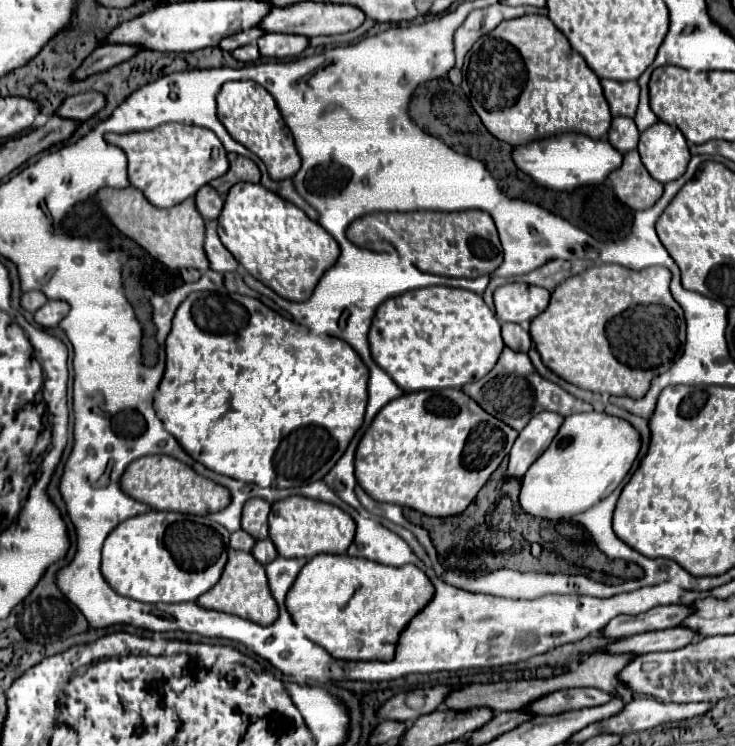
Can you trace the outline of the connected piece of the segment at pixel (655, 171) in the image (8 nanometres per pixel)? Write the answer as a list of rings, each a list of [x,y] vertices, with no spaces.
[[[657,122],[641,132],[637,150],[649,174],[663,184],[681,178],[691,160],[683,132],[665,122]]]

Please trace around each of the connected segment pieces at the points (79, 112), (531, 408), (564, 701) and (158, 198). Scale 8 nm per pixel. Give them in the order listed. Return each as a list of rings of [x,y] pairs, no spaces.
[[[85,92],[85,94],[67,98],[57,110],[57,114],[63,118],[71,118],[75,122],[85,122],[101,108],[105,108],[105,104],[107,104],[107,98],[101,92]]]
[[[511,348],[503,350],[497,366],[489,372],[489,376],[485,376],[477,382],[465,384],[463,392],[469,394],[489,414],[501,418],[505,424],[513,426],[515,430],[523,430],[527,426],[527,422],[543,410],[551,410],[561,416],[569,416],[573,412],[591,412],[593,410],[593,406],[589,402],[583,402],[583,400],[571,396],[561,386],[539,376],[539,372],[531,364],[529,356],[523,352],[515,352]]]
[[[571,688],[571,690],[557,690],[537,702],[533,702],[533,706],[527,706],[527,710],[535,716],[561,714],[567,710],[601,706],[605,702],[609,702],[609,694],[599,688]]]
[[[161,124],[145,132],[127,132],[105,136],[109,144],[119,146],[129,160],[129,182],[147,194],[147,200],[157,208],[171,208],[195,196],[197,190],[211,180],[223,176],[229,168],[227,152],[215,132],[199,126]]]

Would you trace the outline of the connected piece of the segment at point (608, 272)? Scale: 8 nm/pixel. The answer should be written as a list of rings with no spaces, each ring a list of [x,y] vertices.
[[[601,264],[567,278],[551,294],[547,310],[531,322],[529,334],[537,344],[541,360],[555,374],[585,390],[629,398],[645,396],[651,380],[659,374],[659,366],[665,364],[667,370],[677,362],[685,344],[685,314],[673,298],[669,284],[671,272],[665,266],[631,270],[619,264]]]

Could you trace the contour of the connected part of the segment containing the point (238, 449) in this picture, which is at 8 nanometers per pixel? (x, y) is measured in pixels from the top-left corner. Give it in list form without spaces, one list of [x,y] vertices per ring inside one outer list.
[[[193,292],[185,298],[185,302],[177,308],[177,314],[173,318],[173,328],[167,336],[167,368],[165,376],[157,388],[155,394],[155,410],[161,418],[165,430],[177,438],[177,442],[183,446],[183,450],[209,470],[217,474],[225,474],[231,478],[237,478],[241,482],[253,482],[257,486],[269,486],[269,488],[293,488],[299,484],[309,484],[311,480],[323,480],[325,474],[337,464],[337,460],[345,454],[347,446],[351,444],[355,432],[361,428],[367,408],[367,380],[369,370],[363,364],[361,356],[341,338],[335,336],[317,336],[315,332],[307,330],[305,326],[283,318],[281,314],[269,310],[265,304],[261,304],[255,298],[243,296],[243,294],[231,294],[231,292]]]

